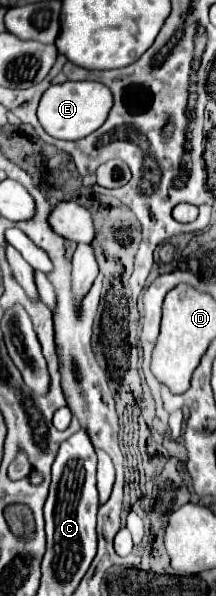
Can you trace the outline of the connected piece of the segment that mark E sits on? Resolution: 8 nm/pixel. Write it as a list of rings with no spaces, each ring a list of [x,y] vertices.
[[[89,80],[63,82],[47,88],[47,92],[39,102],[37,118],[49,136],[61,140],[79,140],[95,132],[107,120],[111,106],[113,106],[113,94],[101,82],[89,82]]]

